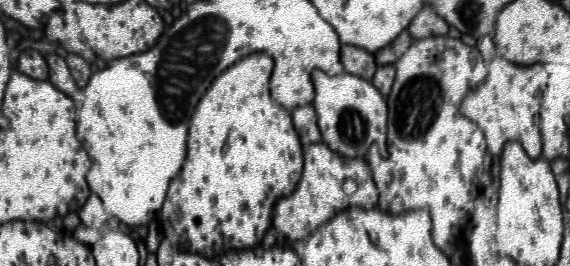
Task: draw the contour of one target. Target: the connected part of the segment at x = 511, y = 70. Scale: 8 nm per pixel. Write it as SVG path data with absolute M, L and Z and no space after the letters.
M494 57L488 65L488 77L484 85L468 93L460 105L460 113L474 121L486 135L488 151L492 155L500 155L506 141L518 141L528 157L538 159L542 153L542 137L538 127L538 111L540 111L540 91L544 91L548 81L548 73L544 65L536 63L532 67L520 67L502 57Z

